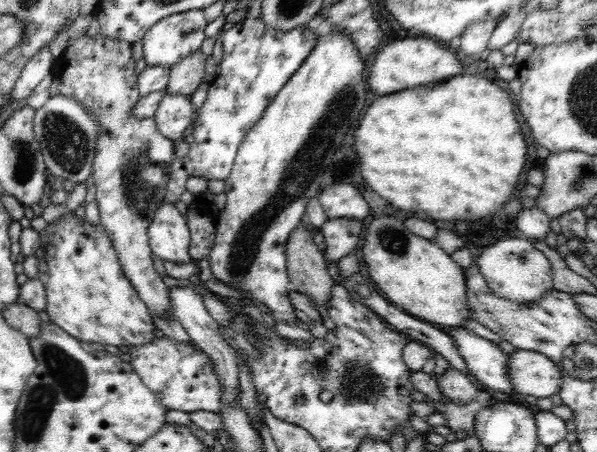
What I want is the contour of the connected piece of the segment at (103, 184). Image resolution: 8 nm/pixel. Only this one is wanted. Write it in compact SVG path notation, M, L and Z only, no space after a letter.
M101 33L93 37L85 34L55 60L50 93L51 96L61 94L79 101L100 122L92 168L100 223L105 226L117 251L123 272L150 314L174 316L168 287L153 269L153 254L147 240L149 222L164 200L173 162L173 141L157 131L153 117L139 120L129 115L131 106L140 100L137 82L135 63L131 61L131 46L125 41L101 37Z

